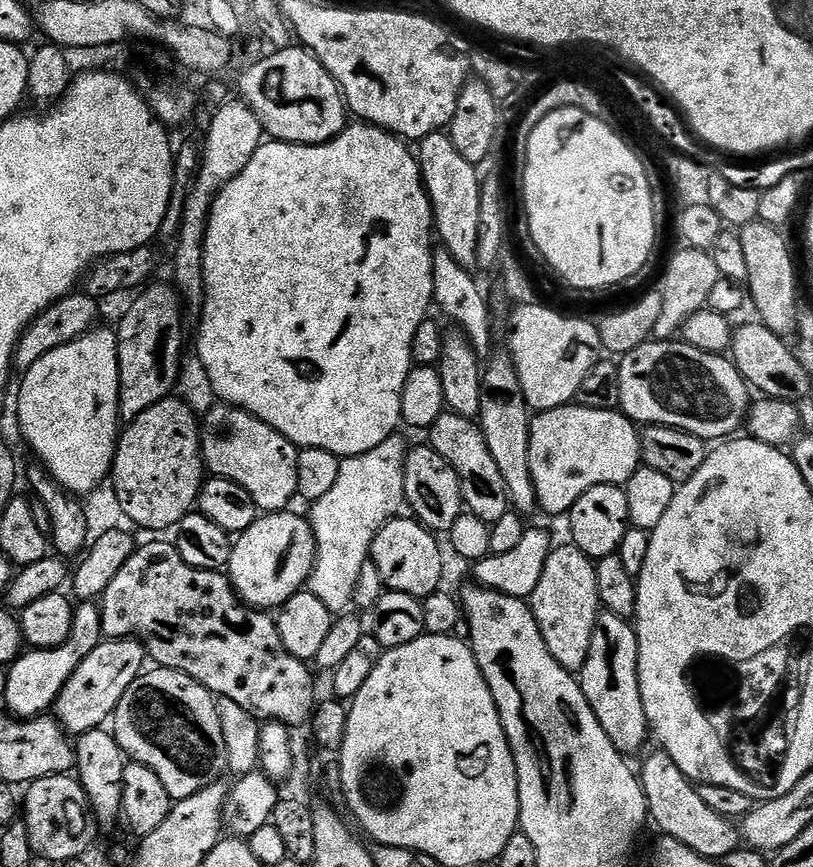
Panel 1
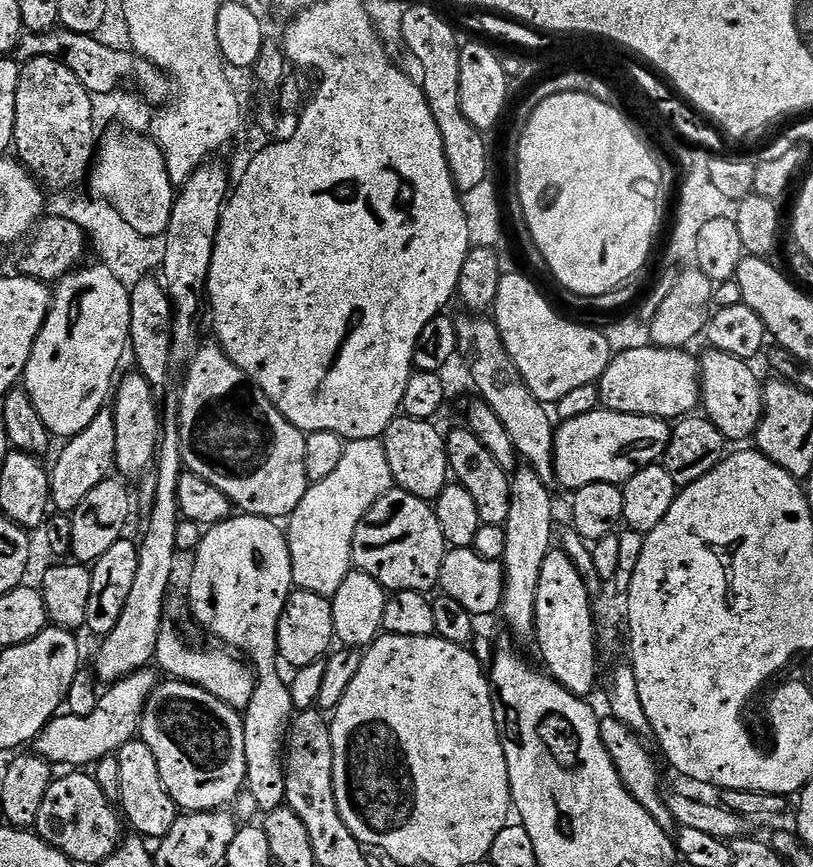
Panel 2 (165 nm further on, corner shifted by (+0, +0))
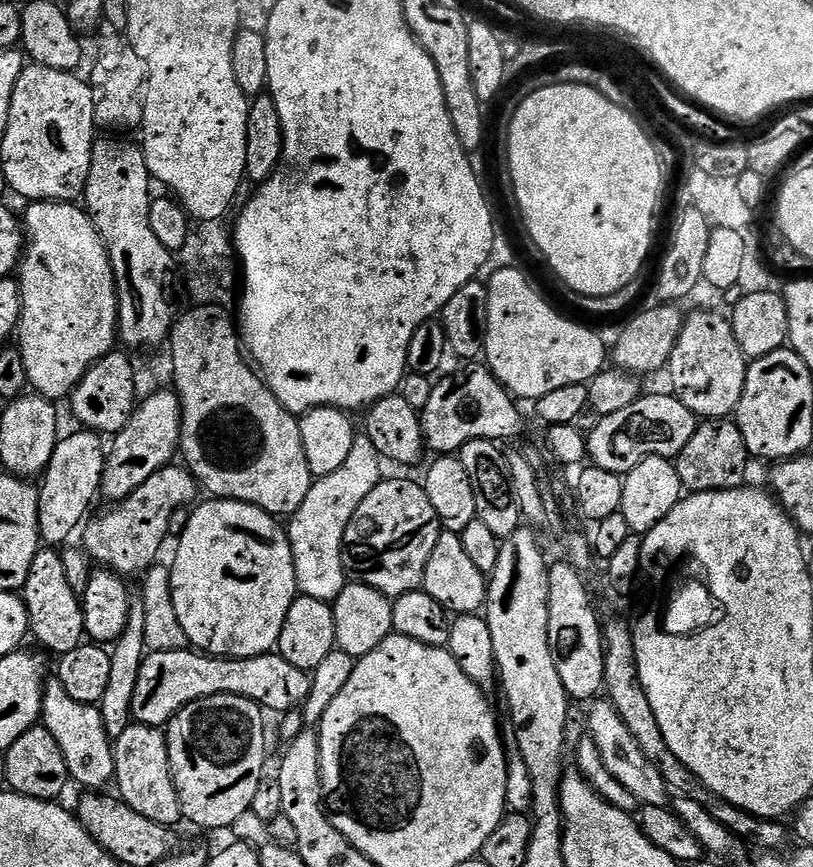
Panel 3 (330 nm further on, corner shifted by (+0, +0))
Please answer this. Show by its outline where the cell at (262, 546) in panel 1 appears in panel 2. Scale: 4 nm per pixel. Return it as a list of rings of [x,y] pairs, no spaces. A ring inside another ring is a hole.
[[[233,514],[229,520],[213,524],[203,533],[200,545],[194,551],[194,557],[196,561],[192,564],[192,581],[188,584],[188,604],[192,607],[193,618],[210,635],[217,636],[224,643],[221,645],[239,650],[241,653],[248,652],[247,659],[256,669],[258,683],[254,690],[254,698],[244,716],[248,767],[246,789],[255,795],[261,813],[267,814],[285,803],[286,741],[288,727],[291,726],[294,715],[291,687],[286,683],[285,677],[284,680],[280,677],[280,672],[276,669],[278,622],[282,618],[282,610],[289,596],[294,591],[288,538],[285,529],[277,521],[267,520],[265,516]]]

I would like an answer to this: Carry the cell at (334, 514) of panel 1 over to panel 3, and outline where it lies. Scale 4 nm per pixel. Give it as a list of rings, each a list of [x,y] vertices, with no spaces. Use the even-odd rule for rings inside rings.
[[[367,434],[357,435],[354,446],[350,446],[350,455],[346,457],[346,462],[342,462],[342,466],[338,466],[334,474],[313,479],[310,494],[306,494],[306,502],[302,502],[302,506],[298,506],[296,513],[287,521],[286,531],[294,554],[299,595],[334,602],[338,594],[342,594],[346,583],[346,526],[350,526],[354,510],[362,506],[362,498],[366,498],[366,494],[370,494],[370,490],[380,484],[380,464],[382,465],[382,457],[374,442],[370,442]]]

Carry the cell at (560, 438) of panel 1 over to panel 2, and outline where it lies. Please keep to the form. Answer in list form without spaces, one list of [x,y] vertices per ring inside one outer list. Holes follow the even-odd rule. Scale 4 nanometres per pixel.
[[[597,410],[590,414],[582,414],[582,418],[570,418],[563,421],[556,429],[554,442],[554,462],[556,463],[556,479],[559,487],[575,490],[591,484],[624,485],[638,470],[657,463],[663,457],[672,437],[673,425],[656,416],[635,416],[625,412],[609,412]]]

